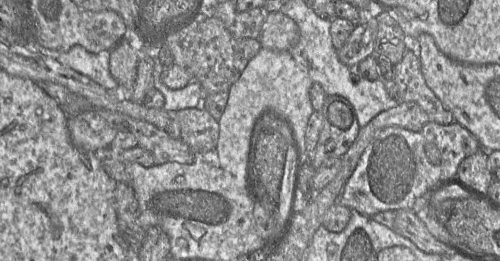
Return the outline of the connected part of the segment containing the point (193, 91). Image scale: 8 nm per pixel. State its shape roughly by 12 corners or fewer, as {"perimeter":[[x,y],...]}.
{"perimeter":[[158,55],[154,86],[164,96],[164,109],[202,108],[204,90],[197,80],[173,90],[161,81]]}

